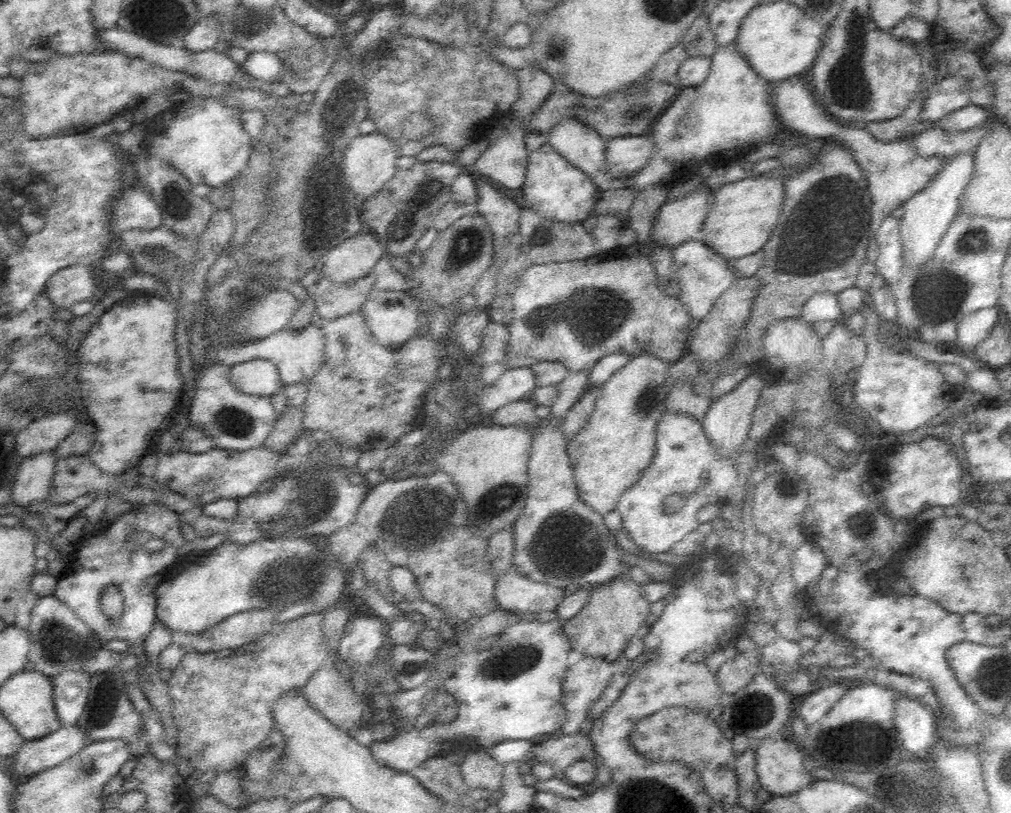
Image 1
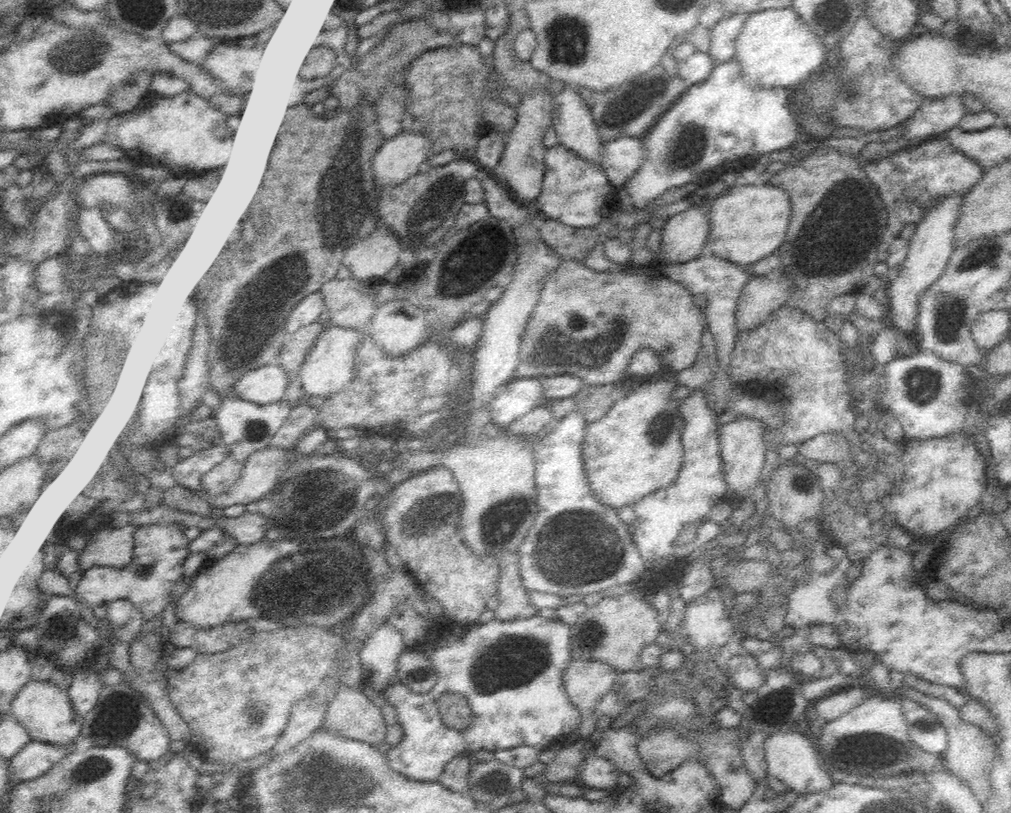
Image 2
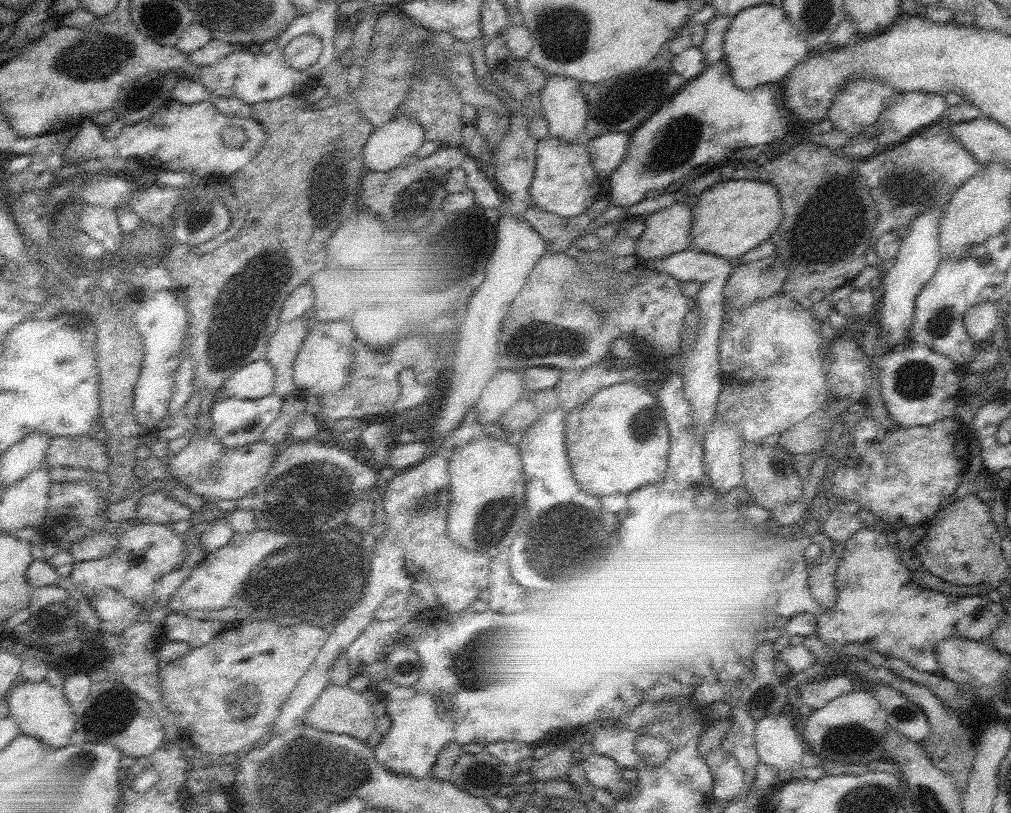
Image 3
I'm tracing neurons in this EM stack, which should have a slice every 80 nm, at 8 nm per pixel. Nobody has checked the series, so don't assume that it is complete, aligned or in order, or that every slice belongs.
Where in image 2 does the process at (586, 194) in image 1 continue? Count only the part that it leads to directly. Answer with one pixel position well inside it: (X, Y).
(577, 193)

